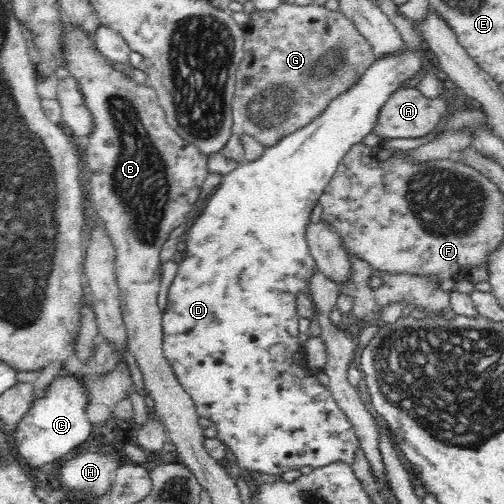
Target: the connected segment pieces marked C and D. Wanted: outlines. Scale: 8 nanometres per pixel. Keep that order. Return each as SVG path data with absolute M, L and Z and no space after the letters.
M66 370L62 371L63 374L58 374L48 386L46 396L30 404L30 410L24 413L14 428L14 441L10 441L18 459L32 470L60 462L60 458L65 459L76 453L95 427L86 413L88 402L81 380Z
M404 43L402 48L399 48L396 52L378 57L366 67L366 70L362 72L354 84L351 84L350 88L332 98L322 109L322 112L314 117L314 120L288 136L283 136L275 145L265 147L262 156L258 160L240 163L238 168L234 168L232 172L226 174L224 180L218 185L216 192L208 196L208 203L202 213L192 221L192 225L186 231L187 239L182 244L182 248L186 249L186 256L178 264L177 273L168 290L168 304L162 312L163 353L172 365L178 382L192 397L198 416L209 418L214 422L218 432L217 438L223 441L229 450L234 453L236 465L239 468L239 476L248 477L250 472L256 472L256 470L277 476L289 471L300 470L302 467L311 466L314 468L338 459L342 459L351 465L354 458L356 458L356 450L360 449L356 433L344 413L338 408L328 389L321 385L316 377L306 378L306 372L302 370L300 362L274 362L274 360L303 360L303 347L298 343L298 334L300 333L298 331L298 321L300 316L297 314L295 294L298 291L309 294L305 280L316 268L303 235L305 226L310 222L312 209L318 204L322 191L341 164L342 158L355 144L362 143L362 139L372 133L378 111L386 100L390 99L394 92L404 89L404 86L410 80L417 81L423 75L422 70L428 66L430 56L431 54L428 53L426 47L423 50L416 50L416 48L410 48Z

